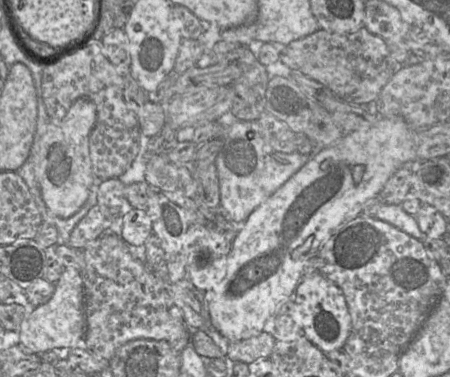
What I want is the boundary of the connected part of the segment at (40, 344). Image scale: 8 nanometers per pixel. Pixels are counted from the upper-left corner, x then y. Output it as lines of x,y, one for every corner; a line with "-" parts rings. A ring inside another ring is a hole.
66,267
59,280
55,283
55,291
50,300
34,308
32,313
25,317
19,330
20,348
31,354
42,354
55,348
75,348
84,338
85,315
84,315
84,295
83,281
78,271
74,267

